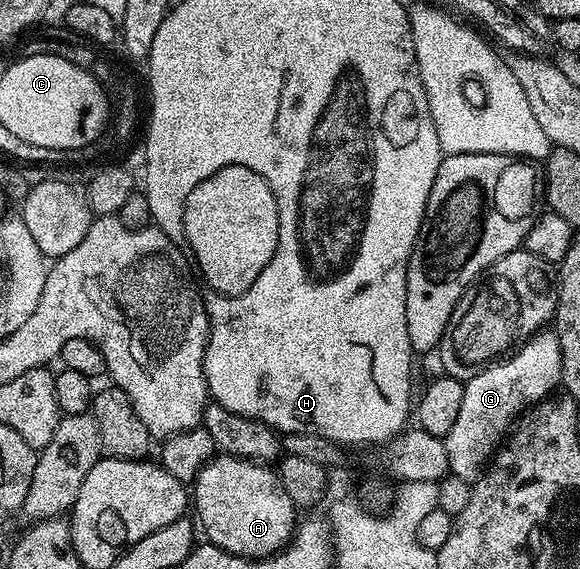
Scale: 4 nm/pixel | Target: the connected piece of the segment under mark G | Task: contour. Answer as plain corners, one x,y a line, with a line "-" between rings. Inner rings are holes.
545,328
536,331
511,356
489,366
478,376
467,379
458,419
444,438
449,473
469,484
477,480
515,418
549,397
555,391
552,389
561,385
561,372
560,341
555,329

